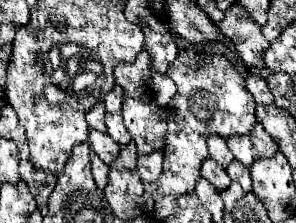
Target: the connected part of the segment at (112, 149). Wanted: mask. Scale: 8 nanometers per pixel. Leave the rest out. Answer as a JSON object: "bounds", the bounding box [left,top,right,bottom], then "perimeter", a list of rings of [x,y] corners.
{"bounds":[88,129,120,165],"perimeter":[[[92,129],[88,143],[90,143],[90,147],[100,155],[100,159],[102,159],[104,163],[108,163],[108,165],[112,165],[112,163],[116,161],[116,157],[120,155],[120,145],[118,145],[110,135],[106,135],[106,133],[102,133],[102,131]]]}

